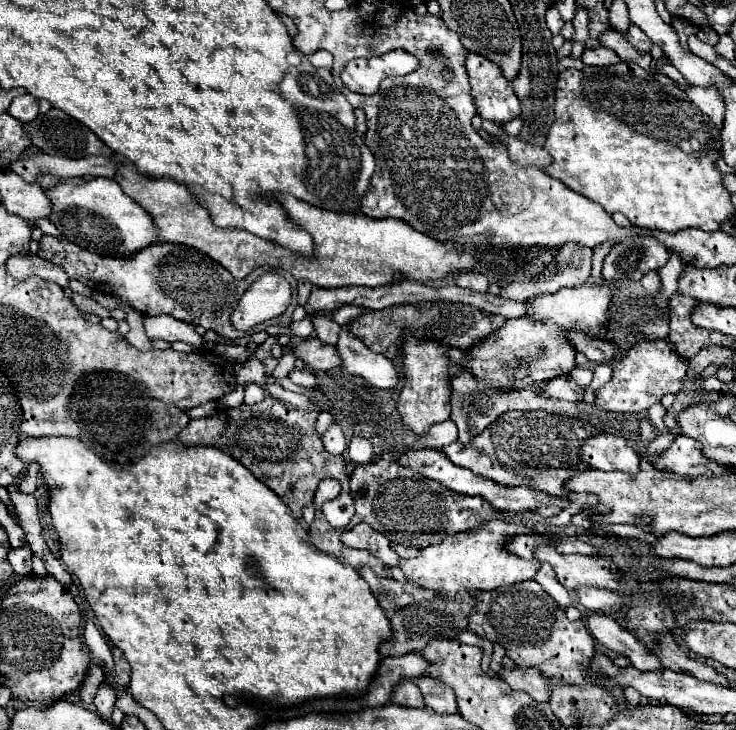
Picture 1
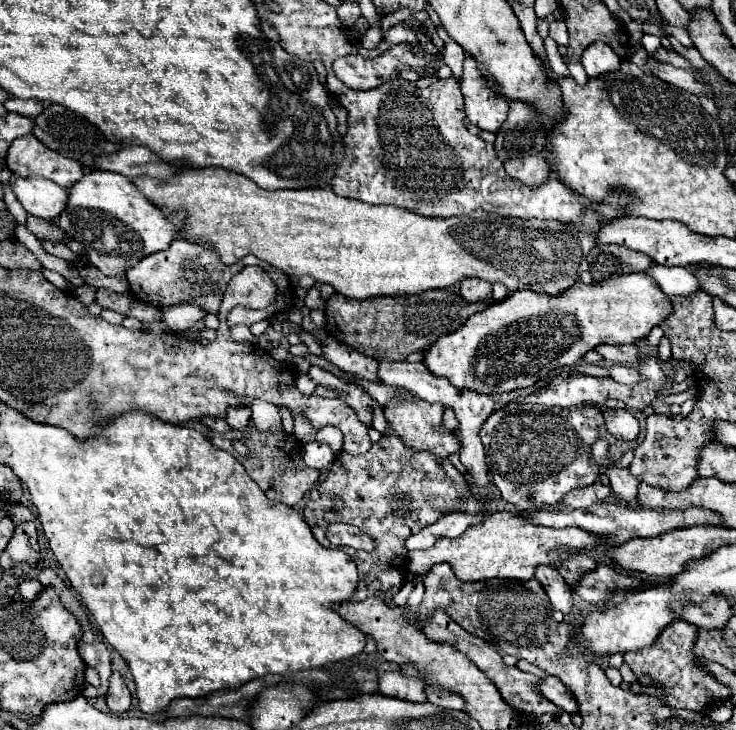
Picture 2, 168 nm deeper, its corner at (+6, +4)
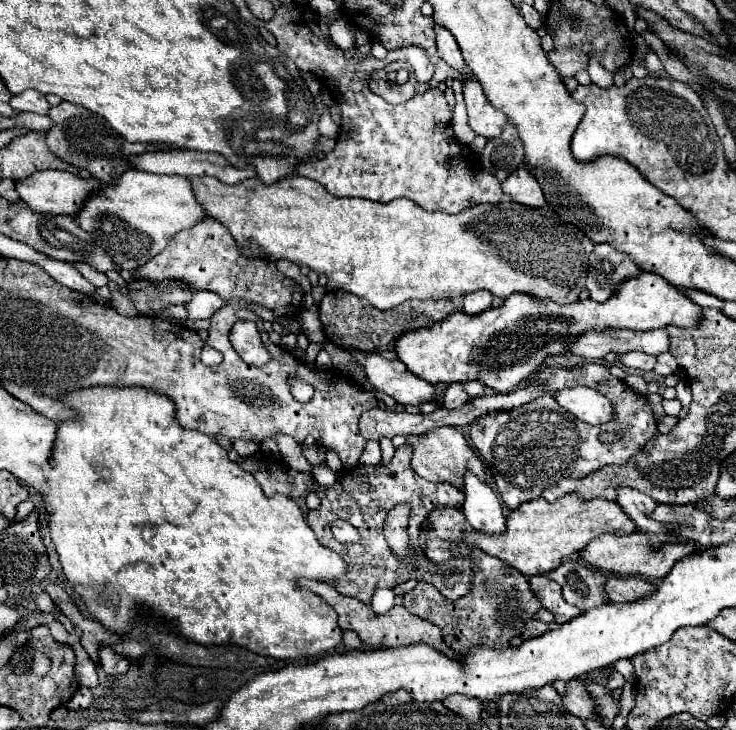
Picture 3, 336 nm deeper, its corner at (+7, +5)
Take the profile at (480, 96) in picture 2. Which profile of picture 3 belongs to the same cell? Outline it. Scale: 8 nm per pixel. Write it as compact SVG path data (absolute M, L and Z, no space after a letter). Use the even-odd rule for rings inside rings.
M471 76L469 80L465 80L463 96L469 114L469 126L475 130L475 134L481 134L485 138L499 136L503 126L507 124L507 116L501 110L497 110L493 104L489 104L477 78Z

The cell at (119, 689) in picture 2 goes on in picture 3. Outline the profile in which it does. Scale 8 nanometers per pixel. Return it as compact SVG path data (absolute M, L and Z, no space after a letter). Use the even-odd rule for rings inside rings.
M103 648L99 656L101 656L101 668L109 676L123 676L129 670L129 658L115 654L111 648Z

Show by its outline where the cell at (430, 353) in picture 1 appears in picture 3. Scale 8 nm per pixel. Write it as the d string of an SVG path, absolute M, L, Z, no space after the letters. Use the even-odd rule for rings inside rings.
M443 426L443 428L433 428L421 436L409 436L407 442L413 448L413 458L411 458L411 466L413 470L431 480L431 482L449 482L455 484L457 488L463 486L463 474L465 470L473 470L477 476L481 476L481 480L485 480L485 472L483 472L483 464L477 458L477 454L471 450L471 446L467 444L467 440L463 438L463 434L453 428L453 426Z

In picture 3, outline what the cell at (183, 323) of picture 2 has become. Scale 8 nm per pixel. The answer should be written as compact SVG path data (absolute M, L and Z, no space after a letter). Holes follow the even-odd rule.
M195 292L193 300L185 304L189 320L199 320L199 318L211 318L227 300L221 300L219 296L213 296L213 292Z

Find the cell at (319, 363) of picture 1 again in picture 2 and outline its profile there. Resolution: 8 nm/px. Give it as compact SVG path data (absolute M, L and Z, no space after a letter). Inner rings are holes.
M328 339L324 345L324 357L350 375L358 375L366 381L378 381L378 361L374 357L358 353L356 349L350 349L350 345Z

